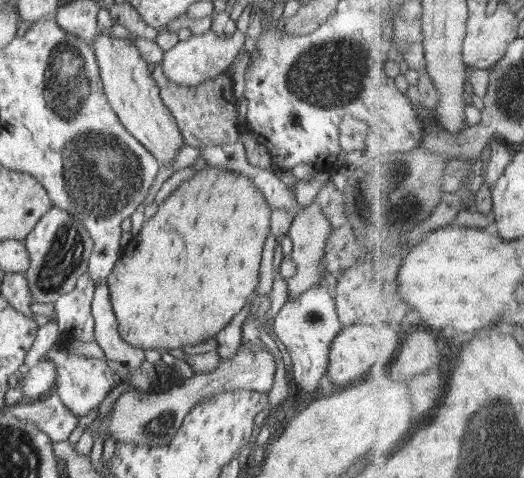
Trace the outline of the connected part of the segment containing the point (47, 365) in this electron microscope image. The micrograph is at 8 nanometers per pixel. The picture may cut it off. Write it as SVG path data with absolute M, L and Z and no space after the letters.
M44 355L38 365L23 375L20 382L24 394L23 402L38 401L55 390L57 383L55 369L57 369L55 364Z

